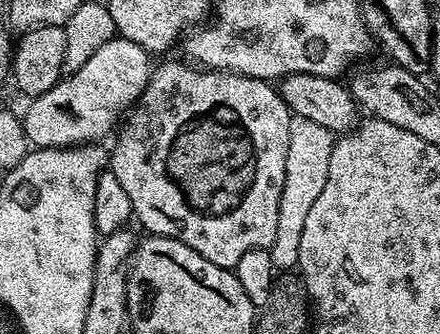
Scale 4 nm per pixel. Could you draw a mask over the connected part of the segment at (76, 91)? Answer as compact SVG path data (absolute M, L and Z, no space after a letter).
M119 35L100 45L88 57L87 64L29 102L31 105L22 117L27 140L37 148L64 148L102 140L147 87L152 70L150 59L142 46Z

